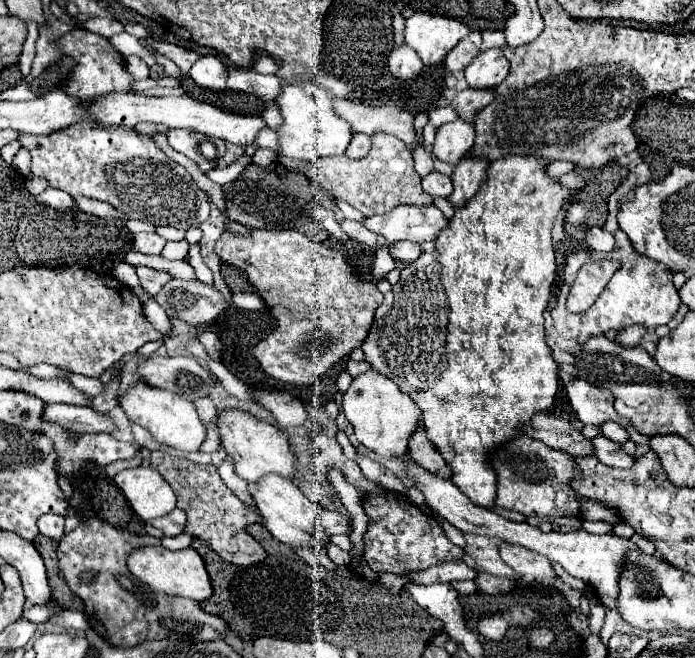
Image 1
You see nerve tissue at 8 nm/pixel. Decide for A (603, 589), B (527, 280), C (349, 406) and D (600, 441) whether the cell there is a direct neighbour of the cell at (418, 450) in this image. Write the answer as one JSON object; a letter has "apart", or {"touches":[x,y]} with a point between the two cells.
{"A":{"touches":[424,469]},"B":{"touches":[438,451]},"C":{"touches":[412,436]},"D":"apart"}

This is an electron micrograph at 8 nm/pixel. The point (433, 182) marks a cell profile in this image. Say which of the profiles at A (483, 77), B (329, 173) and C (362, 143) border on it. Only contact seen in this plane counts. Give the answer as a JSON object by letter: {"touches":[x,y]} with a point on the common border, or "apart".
{"A":"apart","B":{"touches":[423,189]},"C":"apart"}

